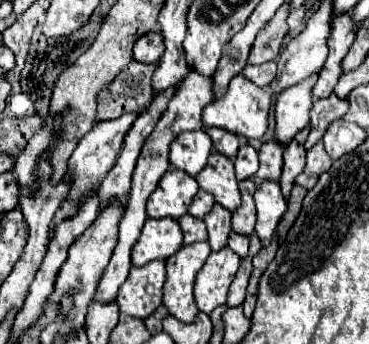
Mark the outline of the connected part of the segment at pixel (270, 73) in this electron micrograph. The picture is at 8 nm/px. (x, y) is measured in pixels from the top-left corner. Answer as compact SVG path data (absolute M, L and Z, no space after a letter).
M266 62L266 64L260 64L260 66L248 64L242 74L248 80L252 80L254 84L258 84L260 88L266 88L274 80L274 76L276 76L276 62Z

